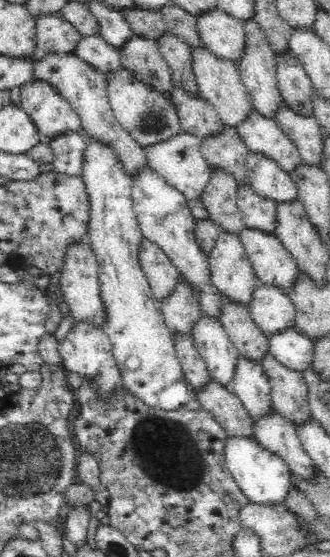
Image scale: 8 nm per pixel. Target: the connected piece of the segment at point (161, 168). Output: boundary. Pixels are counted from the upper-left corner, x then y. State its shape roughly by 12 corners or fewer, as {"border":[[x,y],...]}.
{"border":[[179,133],[144,148],[151,166],[189,200],[212,169],[201,139]]}

